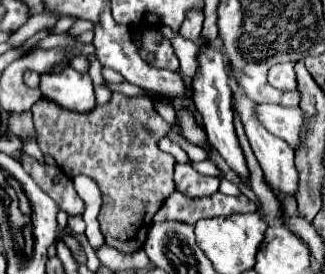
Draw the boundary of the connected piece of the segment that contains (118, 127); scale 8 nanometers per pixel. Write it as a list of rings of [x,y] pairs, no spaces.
[[[113,93],[109,103],[97,105],[93,113],[69,113],[69,109],[61,109],[59,105],[53,105],[53,101],[45,101],[43,97],[33,105],[31,111],[37,129],[37,145],[43,151],[43,155],[53,157],[59,169],[69,179],[73,179],[75,175],[87,175],[99,185],[103,205],[97,219],[101,223],[101,233],[105,235],[105,243],[127,255],[143,249],[147,229],[153,223],[153,215],[175,191],[175,181],[173,181],[175,159],[157,147],[157,141],[165,137],[171,131],[171,127],[153,109],[151,99],[147,95],[127,97],[121,93]]]

